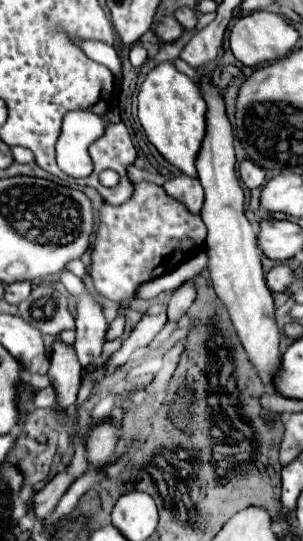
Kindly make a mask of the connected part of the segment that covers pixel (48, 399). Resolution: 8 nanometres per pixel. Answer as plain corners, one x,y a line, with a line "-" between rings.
46,387
46,389
42,389
38,395
36,395
36,399
34,399
34,403
36,403
36,407
52,407
54,405
54,389
52,387

